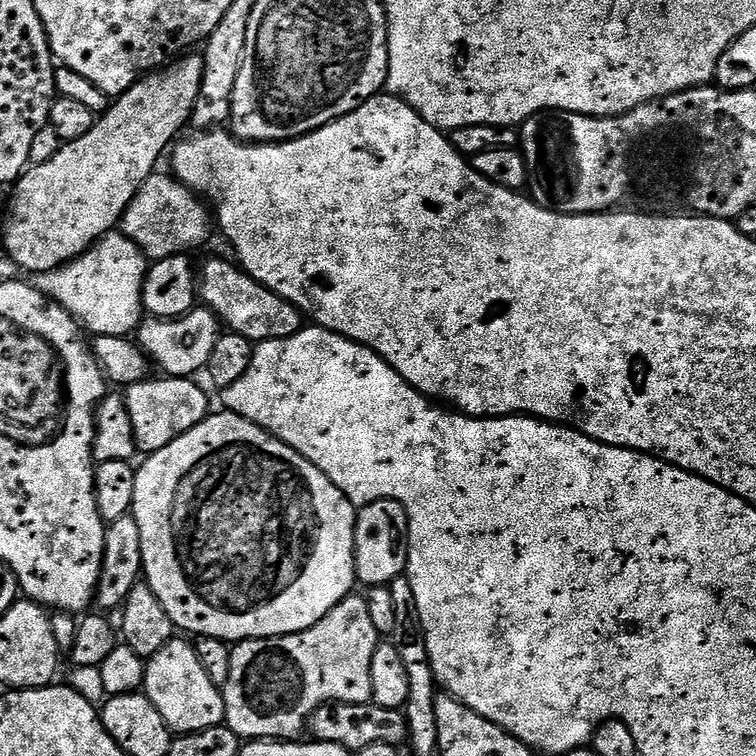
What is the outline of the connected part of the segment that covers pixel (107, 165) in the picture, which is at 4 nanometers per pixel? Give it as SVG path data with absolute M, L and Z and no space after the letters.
M200 54L181 55L163 68L149 72L147 76L140 77L133 88L109 103L108 111L97 119L90 134L82 134L82 138L61 143L58 154L54 154L50 162L32 164L15 181L11 189L12 205L8 208L8 225L4 228L3 251L9 260L13 260L17 269L24 271L25 268L31 274L53 272L83 256L97 240L119 225L126 206L134 194L138 194L142 182L146 182L146 178L157 171L156 163L160 155L169 151L170 145L181 135L179 132L184 127L189 127L194 102L198 102L198 94L202 90L203 77L204 58Z

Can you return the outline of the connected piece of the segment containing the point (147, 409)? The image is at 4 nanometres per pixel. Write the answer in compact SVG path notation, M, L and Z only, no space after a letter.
M147 378L130 385L123 393L126 410L130 410L130 418L134 426L134 438L137 449L141 453L151 454L162 450L162 446L170 446L174 438L182 438L194 426L201 424L210 415L208 396L192 378Z

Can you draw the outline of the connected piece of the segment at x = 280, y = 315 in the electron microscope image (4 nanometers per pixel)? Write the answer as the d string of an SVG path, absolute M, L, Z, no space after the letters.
M208 260L204 269L199 269L198 296L208 309L220 317L231 331L253 342L285 340L298 334L302 327L302 313L286 298L271 292L229 260Z

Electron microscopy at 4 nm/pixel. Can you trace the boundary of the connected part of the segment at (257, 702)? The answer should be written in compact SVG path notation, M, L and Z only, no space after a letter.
M353 594L347 596L341 604L334 606L322 622L310 626L301 632L286 634L285 636L275 636L274 638L262 638L261 640L241 640L232 648L232 657L230 658L230 678L222 685L224 693L224 724L234 734L240 736L241 741L255 742L257 740L279 740L281 742L296 742L301 739L300 735L305 735L308 718L318 706L323 704L366 704L371 701L372 687L370 686L370 662L374 658L376 645L381 643L381 636L374 630L374 621L370 618L370 610L366 607L364 596Z

